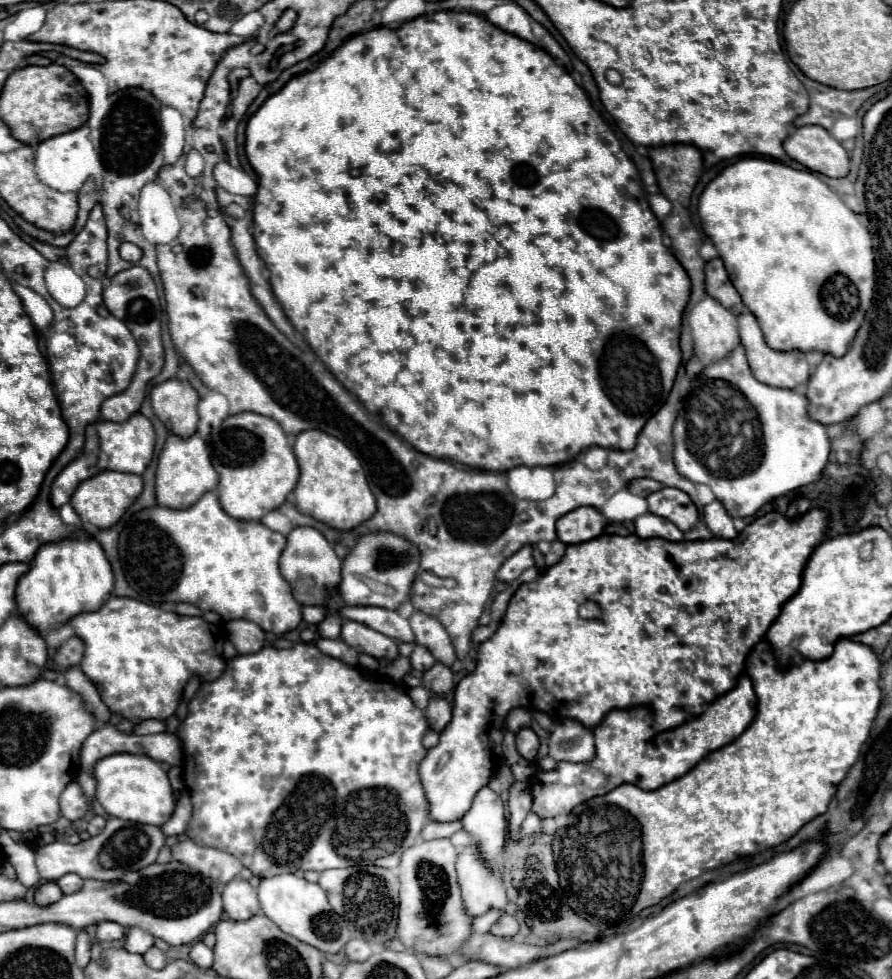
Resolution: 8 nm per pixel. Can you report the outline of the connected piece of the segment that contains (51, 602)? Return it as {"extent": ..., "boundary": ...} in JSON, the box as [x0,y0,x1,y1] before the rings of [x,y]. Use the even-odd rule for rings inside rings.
{"extent":[16,539,114,635],"boundary":[[[60,539],[58,543],[44,543],[30,563],[30,571],[18,581],[16,601],[18,613],[42,635],[58,625],[64,625],[74,615],[84,611],[98,611],[112,595],[114,573],[96,539]]]}

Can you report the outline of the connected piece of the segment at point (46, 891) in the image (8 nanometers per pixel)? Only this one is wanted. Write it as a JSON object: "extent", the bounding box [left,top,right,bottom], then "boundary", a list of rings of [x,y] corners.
{"extent":[34,881,62,905],"boundary":[[[48,881],[48,883],[42,883],[36,887],[36,895],[34,895],[34,901],[38,905],[50,905],[54,901],[58,901],[62,897],[62,889],[58,887],[56,881]]]}

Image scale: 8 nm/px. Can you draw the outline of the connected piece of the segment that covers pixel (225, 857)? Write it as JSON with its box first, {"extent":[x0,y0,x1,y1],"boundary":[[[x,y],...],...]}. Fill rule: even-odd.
{"extent":[172,839,242,883],"boundary":[[[192,839],[178,841],[172,847],[172,857],[218,883],[228,883],[242,871],[242,863],[234,855],[214,847],[202,847]]]}

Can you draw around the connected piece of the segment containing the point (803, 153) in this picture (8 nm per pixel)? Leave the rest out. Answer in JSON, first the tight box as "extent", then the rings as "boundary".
{"extent":[784,127,850,177],"boundary":[[[798,127],[784,141],[784,151],[806,169],[826,177],[846,177],[850,171],[846,149],[824,127]]]}

